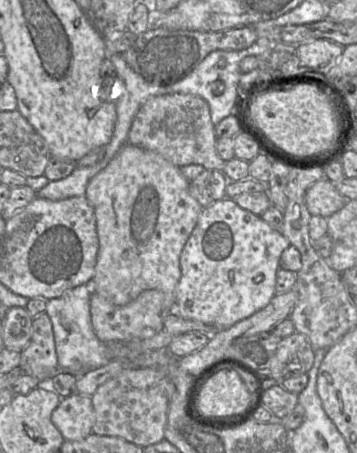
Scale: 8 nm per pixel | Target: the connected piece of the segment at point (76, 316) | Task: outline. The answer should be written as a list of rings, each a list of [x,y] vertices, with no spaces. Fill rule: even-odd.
[[[91,284],[77,286],[59,298],[47,300],[45,313],[50,317],[57,361],[61,371],[79,376],[90,370],[107,365],[110,360],[108,345],[96,336],[91,323],[90,298],[93,294]]]

